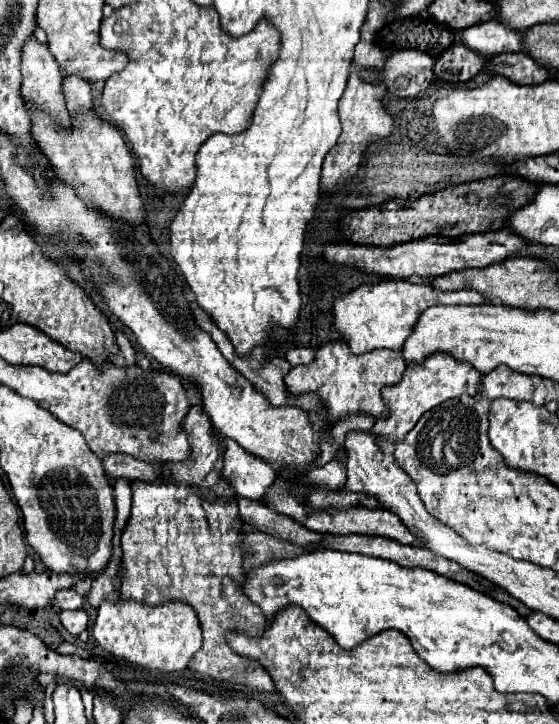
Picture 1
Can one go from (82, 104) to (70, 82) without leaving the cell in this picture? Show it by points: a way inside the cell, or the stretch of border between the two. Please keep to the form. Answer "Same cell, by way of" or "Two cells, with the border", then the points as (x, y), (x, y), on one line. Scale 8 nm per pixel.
Same cell, by way of (79, 93)

